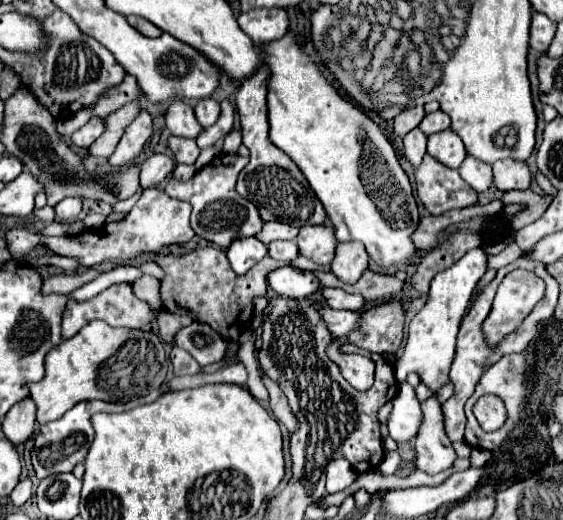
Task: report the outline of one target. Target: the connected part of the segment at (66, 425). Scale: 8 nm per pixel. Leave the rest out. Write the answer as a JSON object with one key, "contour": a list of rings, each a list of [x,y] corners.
{"contour":[[[81,401],[77,403],[73,409],[69,409],[61,419],[51,421],[41,425],[41,431],[35,439],[35,447],[31,453],[31,461],[33,461],[33,469],[37,473],[39,479],[55,475],[55,473],[67,473],[73,471],[73,467],[79,461],[85,461],[85,455],[93,443],[93,425],[91,425],[91,415],[105,411],[105,413],[115,413],[115,411],[123,411],[125,407],[117,405],[117,403],[107,403],[107,401]]]}

